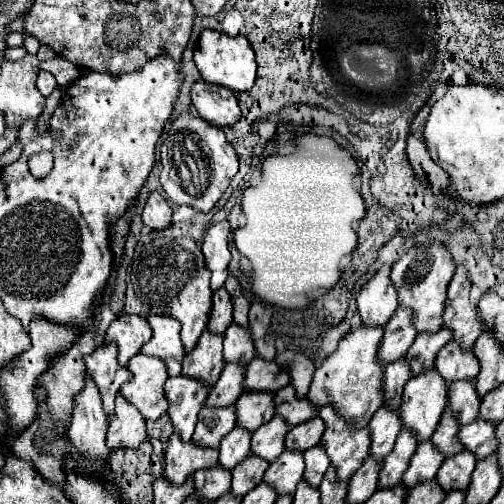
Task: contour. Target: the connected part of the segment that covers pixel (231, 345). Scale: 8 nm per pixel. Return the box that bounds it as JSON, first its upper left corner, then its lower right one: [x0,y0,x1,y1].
[223,325,255,367]

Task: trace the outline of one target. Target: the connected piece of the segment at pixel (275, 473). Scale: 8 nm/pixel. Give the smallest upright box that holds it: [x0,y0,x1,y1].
[263,451,303,495]

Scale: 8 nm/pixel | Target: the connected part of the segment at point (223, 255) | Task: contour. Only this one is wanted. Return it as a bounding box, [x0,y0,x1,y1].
[201,221,231,291]

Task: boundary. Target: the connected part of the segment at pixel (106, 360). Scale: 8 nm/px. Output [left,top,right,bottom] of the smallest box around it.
[85,343,131,419]

